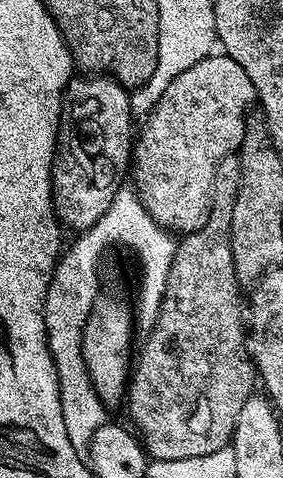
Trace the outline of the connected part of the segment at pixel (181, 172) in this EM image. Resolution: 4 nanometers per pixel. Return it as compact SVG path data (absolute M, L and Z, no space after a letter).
M223 53L209 55L170 82L161 100L143 120L144 128L141 131L139 128L130 164L130 179L136 182L134 190L150 217L154 217L161 227L186 236L206 225L206 217L210 217L212 208L214 169L218 169L218 161L239 152L246 126L244 114L248 106L256 102L256 90L250 77L246 77L246 69Z

